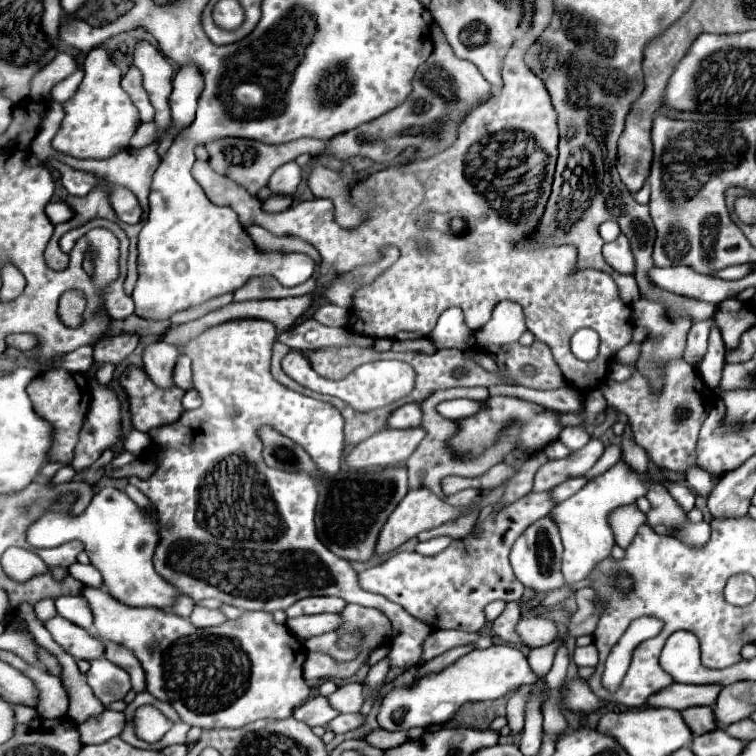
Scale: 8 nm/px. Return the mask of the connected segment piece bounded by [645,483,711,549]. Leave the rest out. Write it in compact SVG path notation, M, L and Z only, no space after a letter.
M649 483L645 497L651 503L651 511L647 513L647 525L667 527L673 539L693 545L695 549L708 542L711 535L710 524L705 521L691 523L683 509L675 507L675 499L669 495L665 487L661 487L659 483Z

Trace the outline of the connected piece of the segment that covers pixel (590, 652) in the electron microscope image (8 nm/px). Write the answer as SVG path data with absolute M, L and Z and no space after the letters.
M593 645L577 647L573 653L573 661L577 667L595 667L597 665L597 649Z

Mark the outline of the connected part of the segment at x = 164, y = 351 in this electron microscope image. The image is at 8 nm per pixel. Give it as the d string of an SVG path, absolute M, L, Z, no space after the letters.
M157 340L145 347L142 353L145 373L159 385L159 387L171 387L171 375L173 367L179 356L177 348L162 340Z

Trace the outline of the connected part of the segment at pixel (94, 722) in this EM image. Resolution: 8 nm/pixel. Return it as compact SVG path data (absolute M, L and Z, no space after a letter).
M103 711L97 717L89 717L85 723L79 725L81 733L81 743L91 745L91 743L103 743L111 737L117 737L125 727L125 717L119 711Z

